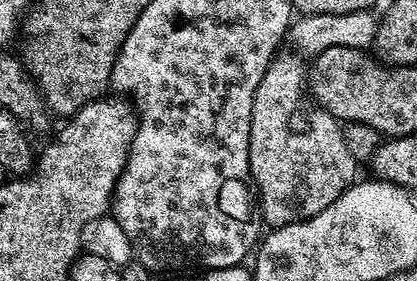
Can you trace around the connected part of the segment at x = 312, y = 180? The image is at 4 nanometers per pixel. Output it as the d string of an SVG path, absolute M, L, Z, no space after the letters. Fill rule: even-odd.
M290 51L291 53L283 52L276 52L275 56L271 58L261 83L257 83L257 91L253 95L253 115L249 123L249 167L251 168L251 179L257 190L262 224L271 229L280 229L282 225L288 225L294 221L307 221L313 215L325 211L325 207L329 207L329 203L333 203L333 199L340 197L357 180L357 174L355 174L357 164L353 155L349 153L349 148L346 147L345 139L343 138L344 126L326 109L315 104L309 92L309 69L306 64L303 66L304 58L295 51Z

